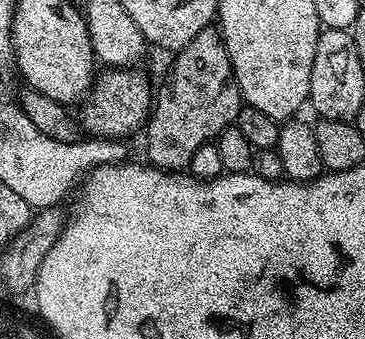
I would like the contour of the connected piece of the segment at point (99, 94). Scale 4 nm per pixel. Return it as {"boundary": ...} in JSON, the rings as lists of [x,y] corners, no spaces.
{"boundary":[[[137,67],[110,68],[95,79],[89,93],[90,104],[83,103],[80,128],[87,137],[100,140],[122,140],[129,132],[143,127],[150,119],[152,88],[150,80]]]}

